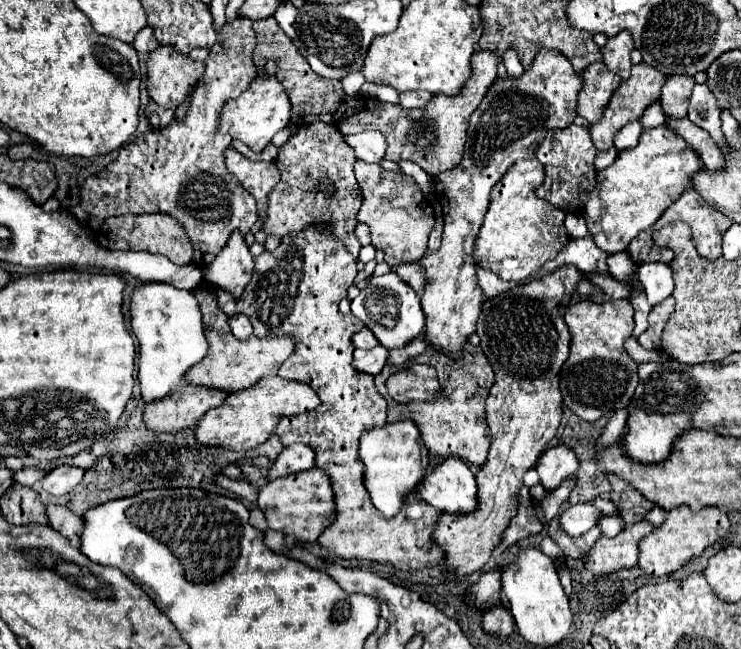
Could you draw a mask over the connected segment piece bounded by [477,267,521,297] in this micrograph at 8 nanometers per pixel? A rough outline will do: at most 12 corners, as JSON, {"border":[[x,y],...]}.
{"border":[[477,269],[479,285],[487,297],[521,283],[503,281],[493,271]]}

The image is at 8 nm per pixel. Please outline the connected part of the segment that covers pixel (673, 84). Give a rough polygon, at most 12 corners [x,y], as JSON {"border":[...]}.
{"border":[[667,79],[659,99],[667,119],[687,115],[695,81]]}

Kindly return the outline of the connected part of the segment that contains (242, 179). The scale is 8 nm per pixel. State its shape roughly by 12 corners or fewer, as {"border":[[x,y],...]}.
{"border":[[235,149],[225,165],[255,197],[256,234],[266,219],[269,193],[281,173],[275,163],[249,161]]}

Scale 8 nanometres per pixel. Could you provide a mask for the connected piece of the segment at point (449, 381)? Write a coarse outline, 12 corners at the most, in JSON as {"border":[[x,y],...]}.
{"border":[[427,349],[443,393],[397,403],[387,421],[413,419],[433,457],[487,459],[485,399],[495,381],[483,353]]}

